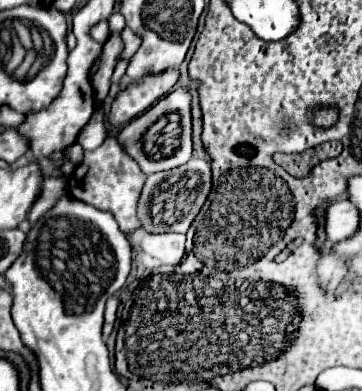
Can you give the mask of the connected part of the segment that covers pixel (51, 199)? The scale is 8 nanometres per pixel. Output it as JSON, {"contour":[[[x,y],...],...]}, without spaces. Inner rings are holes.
{"contour":[[[55,175],[45,179],[41,187],[41,197],[37,197],[37,201],[33,203],[33,209],[29,209],[27,221],[33,225],[33,221],[37,221],[45,211],[49,211],[49,207],[53,207],[57,197],[61,197],[65,191],[67,191],[67,183],[63,177]]]}

